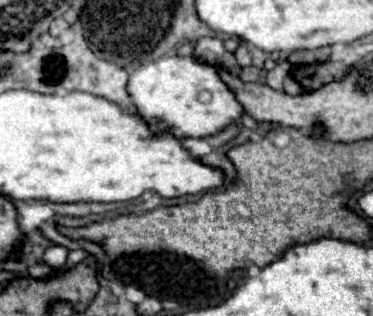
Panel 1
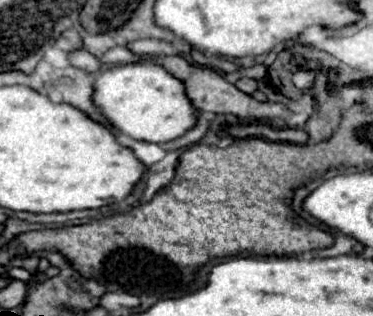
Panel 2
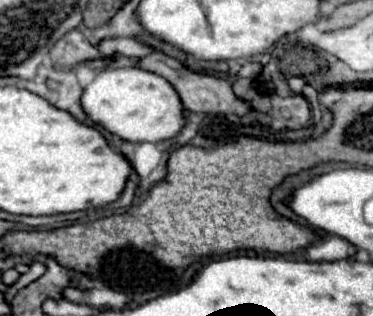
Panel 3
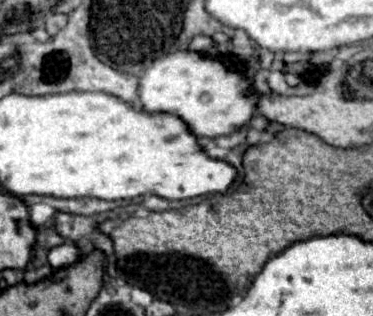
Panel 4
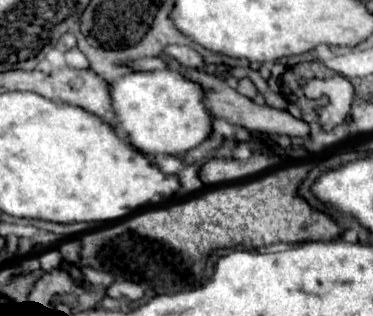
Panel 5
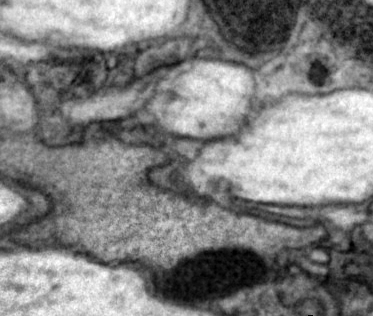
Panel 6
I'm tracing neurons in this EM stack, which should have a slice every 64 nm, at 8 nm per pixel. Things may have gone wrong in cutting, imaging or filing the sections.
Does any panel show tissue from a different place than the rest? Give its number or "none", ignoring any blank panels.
none

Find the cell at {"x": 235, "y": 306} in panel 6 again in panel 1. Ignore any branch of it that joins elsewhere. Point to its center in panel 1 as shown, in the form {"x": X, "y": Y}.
{"x": 150, "y": 308}

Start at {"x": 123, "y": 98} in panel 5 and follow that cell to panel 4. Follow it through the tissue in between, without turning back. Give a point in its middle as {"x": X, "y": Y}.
{"x": 209, "y": 93}

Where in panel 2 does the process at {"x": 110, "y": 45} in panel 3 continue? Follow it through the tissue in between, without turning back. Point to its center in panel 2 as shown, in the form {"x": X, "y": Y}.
{"x": 149, "y": 47}

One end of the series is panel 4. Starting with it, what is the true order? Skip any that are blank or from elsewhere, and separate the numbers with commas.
4, 1, 6, 5, 2, 3

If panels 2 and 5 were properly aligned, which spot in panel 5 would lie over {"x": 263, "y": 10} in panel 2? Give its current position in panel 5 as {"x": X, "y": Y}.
{"x": 266, "y": 18}

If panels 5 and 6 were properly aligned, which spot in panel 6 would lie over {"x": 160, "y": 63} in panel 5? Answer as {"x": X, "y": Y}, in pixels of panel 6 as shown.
{"x": 216, "y": 54}

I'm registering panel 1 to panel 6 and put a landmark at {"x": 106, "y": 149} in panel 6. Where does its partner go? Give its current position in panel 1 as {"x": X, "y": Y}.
{"x": 266, "y": 149}

